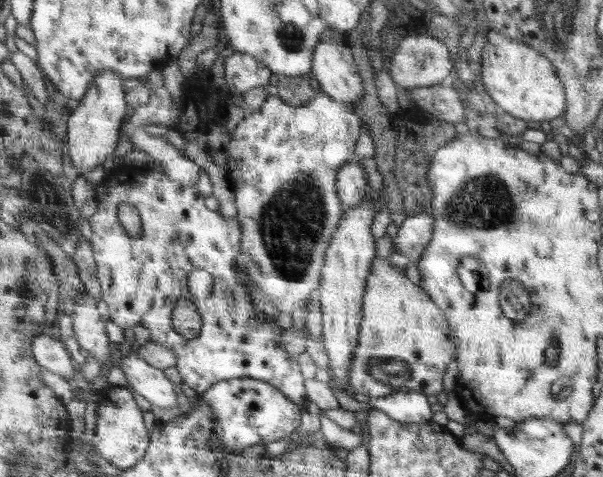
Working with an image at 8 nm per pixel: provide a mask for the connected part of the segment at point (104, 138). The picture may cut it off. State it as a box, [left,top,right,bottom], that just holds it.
[66,70,126,177]

